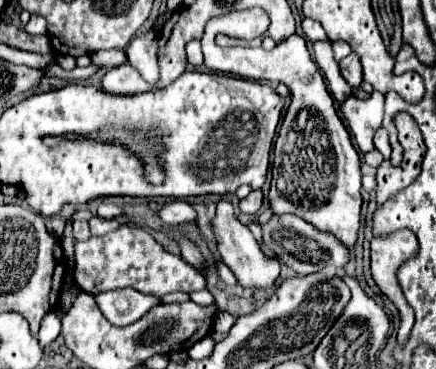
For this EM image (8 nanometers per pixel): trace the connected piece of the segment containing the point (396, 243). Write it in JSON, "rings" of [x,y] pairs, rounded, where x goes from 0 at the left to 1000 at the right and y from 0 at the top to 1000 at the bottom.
{"rings":[[[936,621],[917,623],[894,637],[872,637],[853,648],[853,718],[849,740],[872,789],[908,827],[917,843],[917,886],[913,924],[927,930],[936,919],[940,886],[950,881],[950,848],[931,821],[913,762],[904,762],[908,724],[917,724],[936,696],[954,691],[959,659],[954,640]]]}

